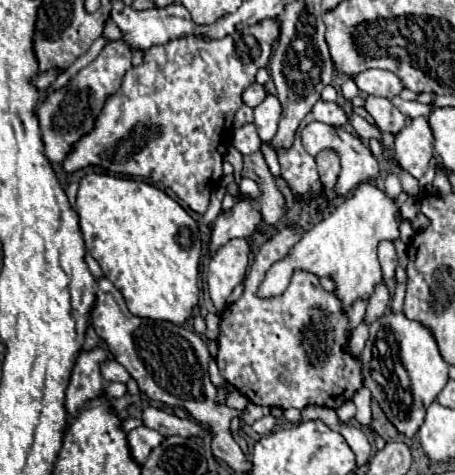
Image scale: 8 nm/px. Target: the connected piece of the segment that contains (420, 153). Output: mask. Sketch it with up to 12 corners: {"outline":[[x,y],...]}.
{"outline":[[428,116],[412,118],[394,140],[396,160],[422,178],[434,154]]}

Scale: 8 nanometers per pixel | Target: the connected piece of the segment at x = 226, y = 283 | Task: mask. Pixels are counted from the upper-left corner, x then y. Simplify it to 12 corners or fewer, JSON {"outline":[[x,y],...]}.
{"outline":[[242,238],[220,246],[208,264],[208,292],[216,314],[248,268]]}

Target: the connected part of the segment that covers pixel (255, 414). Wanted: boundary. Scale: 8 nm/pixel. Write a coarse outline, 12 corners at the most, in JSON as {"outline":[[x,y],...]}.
{"outline":[[248,404],[242,420],[252,424],[270,410],[264,406]]}

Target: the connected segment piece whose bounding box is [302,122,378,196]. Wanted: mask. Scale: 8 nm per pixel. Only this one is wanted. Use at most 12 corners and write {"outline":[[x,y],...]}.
{"outline":[[312,122],[302,130],[308,154],[340,158],[336,194],[378,174],[370,148],[346,128]]}

